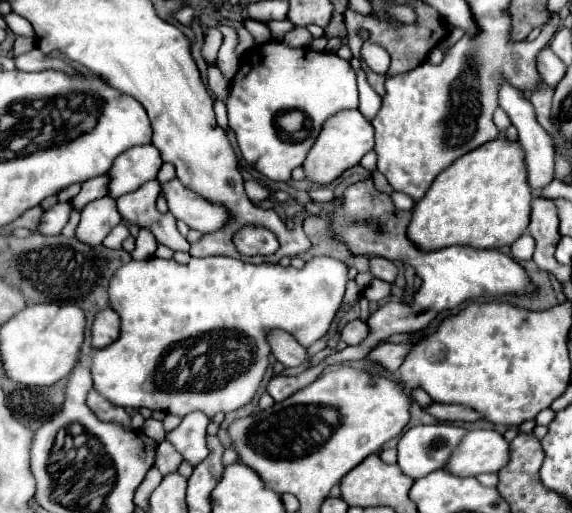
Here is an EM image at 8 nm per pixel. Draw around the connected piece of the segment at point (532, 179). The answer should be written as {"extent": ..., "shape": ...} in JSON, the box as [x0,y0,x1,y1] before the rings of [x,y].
{"extent":[497,78,555,190],"shape":[[[499,78],[497,84],[499,84],[499,106],[507,112],[507,116],[511,118],[511,124],[519,132],[519,144],[525,152],[525,168],[527,168],[527,174],[529,174],[529,184],[531,184],[533,190],[539,190],[539,188],[547,186],[553,180],[553,162],[555,162],[555,158],[553,158],[553,154],[555,154],[553,140],[547,134],[547,130],[541,124],[537,124],[531,102],[523,98],[523,92],[515,90],[511,84],[503,82],[501,78]]]}

